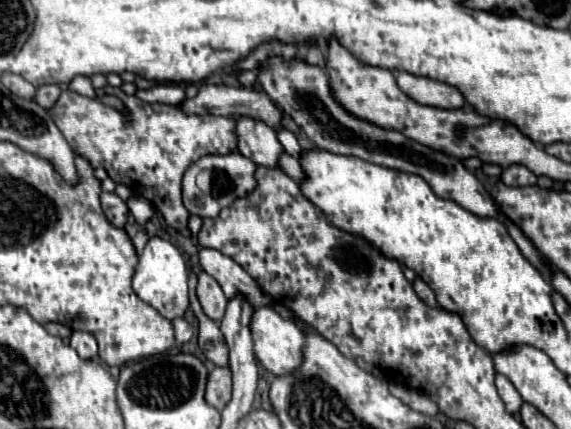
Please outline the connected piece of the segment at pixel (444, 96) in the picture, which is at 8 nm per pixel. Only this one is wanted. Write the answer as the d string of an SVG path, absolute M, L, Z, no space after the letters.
M398 71L396 79L398 79L398 87L408 97L412 97L422 105L432 105L440 109L460 109L466 103L462 93L448 83L440 83L428 77L416 77L406 71Z

